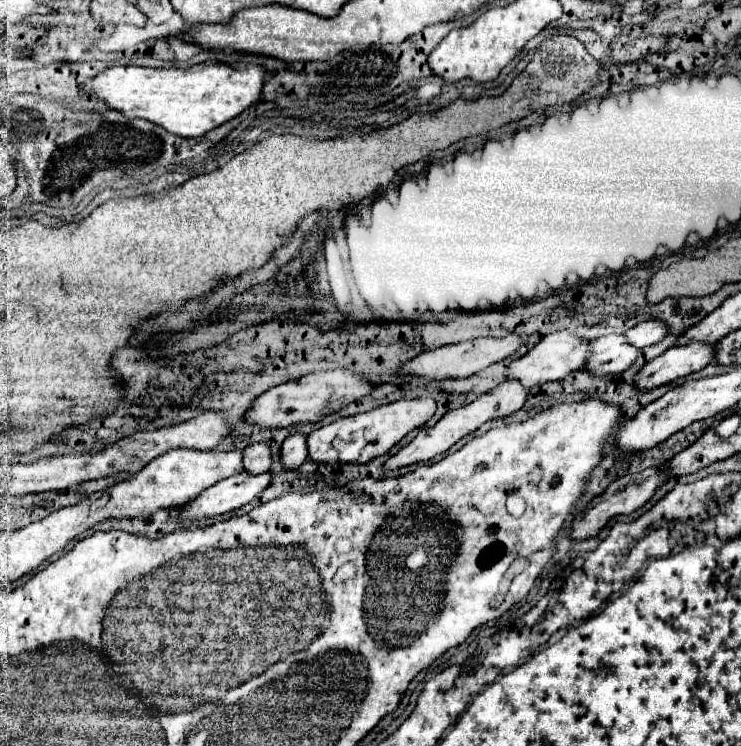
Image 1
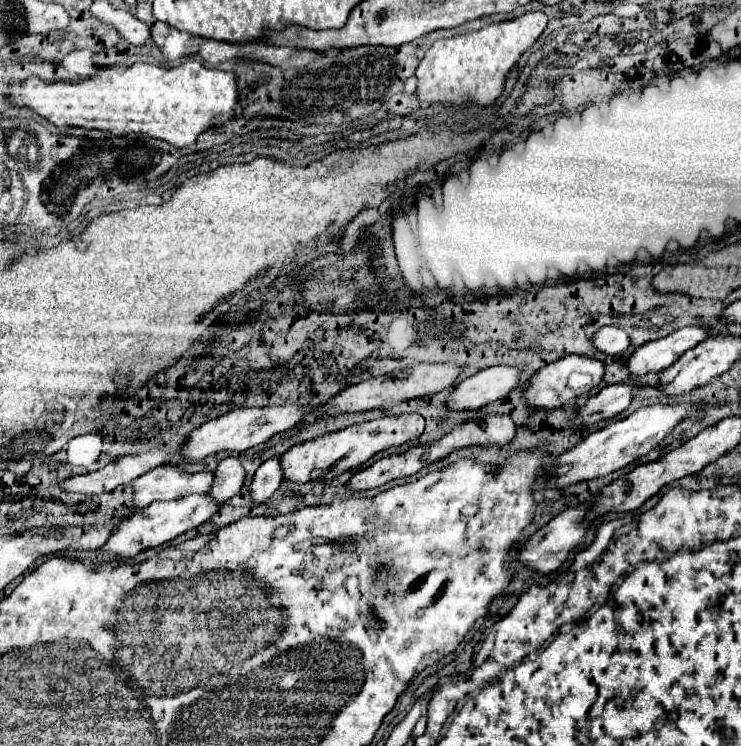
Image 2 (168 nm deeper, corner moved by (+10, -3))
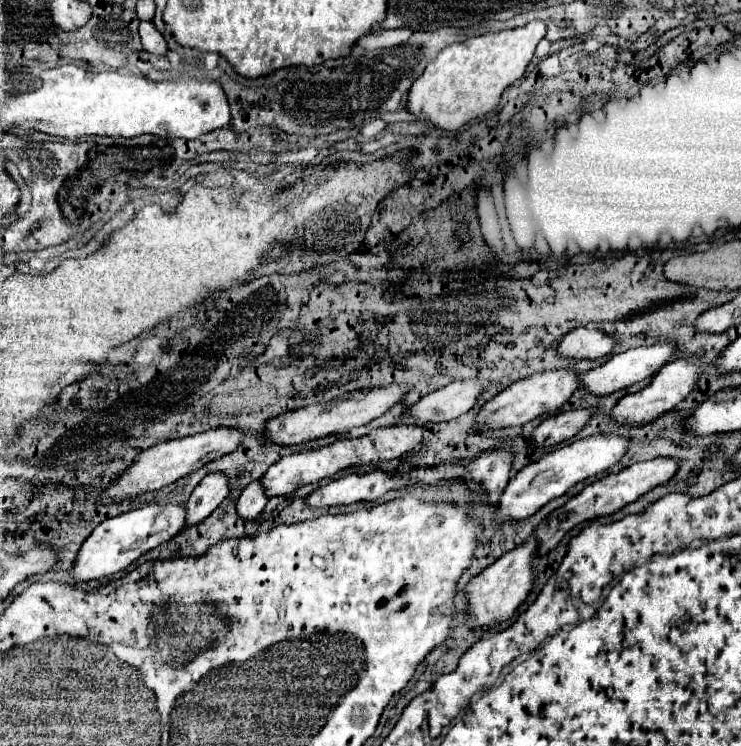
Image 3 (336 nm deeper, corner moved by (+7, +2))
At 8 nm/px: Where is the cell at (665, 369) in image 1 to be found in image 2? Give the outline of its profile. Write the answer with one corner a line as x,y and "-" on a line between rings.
646,374
642,378
630,378
630,380
632,380
630,384
612,384
612,386
602,388
582,408
576,410
576,418
568,426
572,426
572,428
592,426
592,424
598,424
602,420
618,416
632,402
632,392
636,390
634,382
638,382
640,386
644,386
644,384
656,386
658,384
658,374

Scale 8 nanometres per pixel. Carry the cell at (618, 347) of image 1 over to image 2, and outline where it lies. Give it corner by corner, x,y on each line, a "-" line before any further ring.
564,356
558,362
552,362
544,368
540,368
528,382
528,386
524,388
524,398
526,404
530,408
530,412
538,412
538,410
556,410
562,404
590,392
594,386
598,386
602,382
604,376
604,362
592,360
592,358
584,358
584,356

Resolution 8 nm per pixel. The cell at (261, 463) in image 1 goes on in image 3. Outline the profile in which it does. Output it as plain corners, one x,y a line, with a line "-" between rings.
221,471
209,473
195,487
195,491
191,493
189,501
185,503
187,505
187,513
189,513
187,525
199,523
205,517
209,517
221,505
221,501
227,497
227,493
229,493
229,479
227,479
227,475
221,473

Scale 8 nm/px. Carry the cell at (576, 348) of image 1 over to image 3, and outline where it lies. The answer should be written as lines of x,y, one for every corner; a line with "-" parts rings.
465,379
465,381
453,381
445,385
443,389
437,389
423,397
419,403
415,403
409,411
407,417
403,417
405,423
415,423
415,425
425,425
427,421
431,423
441,423
441,421
451,421
463,413
467,413
477,397
483,393
483,383
475,379

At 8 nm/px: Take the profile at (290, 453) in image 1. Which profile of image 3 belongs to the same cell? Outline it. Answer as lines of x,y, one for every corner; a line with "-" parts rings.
255,479
251,485
247,485
237,501
239,505
239,513
243,513
243,517
247,519
255,519
263,507
267,505
269,497
265,493
265,487
263,487
263,481
261,479

